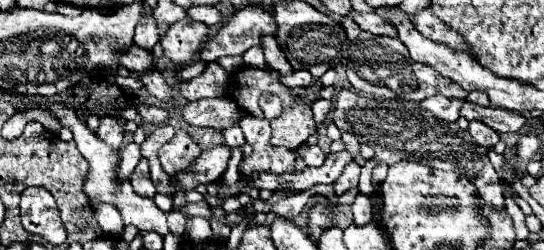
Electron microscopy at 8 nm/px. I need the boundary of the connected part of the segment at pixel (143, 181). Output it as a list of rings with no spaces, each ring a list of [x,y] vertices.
[[[145,158],[139,160],[139,164],[137,164],[137,168],[133,170],[129,182],[131,182],[131,186],[133,186],[133,192],[137,192],[137,194],[141,194],[141,196],[149,196],[149,198],[155,196],[155,184],[153,184],[151,178],[149,178],[149,166],[147,166],[147,160],[145,160]]]

